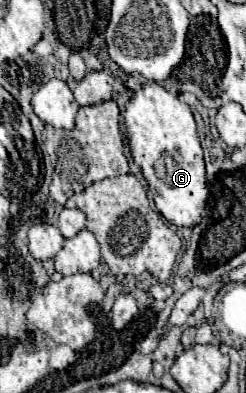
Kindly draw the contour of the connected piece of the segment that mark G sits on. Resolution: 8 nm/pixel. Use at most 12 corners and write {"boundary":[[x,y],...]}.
{"boundary":[[144,85],[124,111],[158,211],[196,227],[208,201],[190,107]]}

